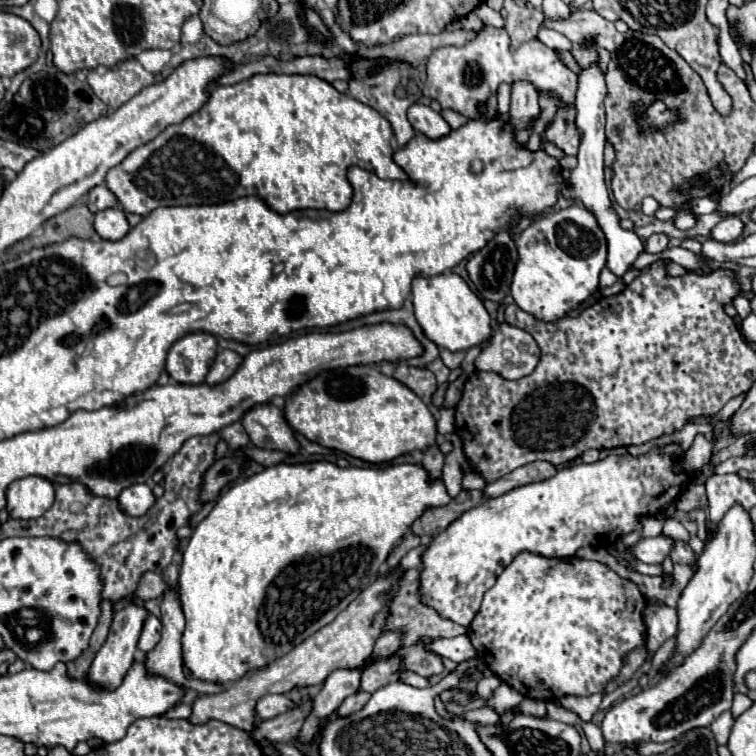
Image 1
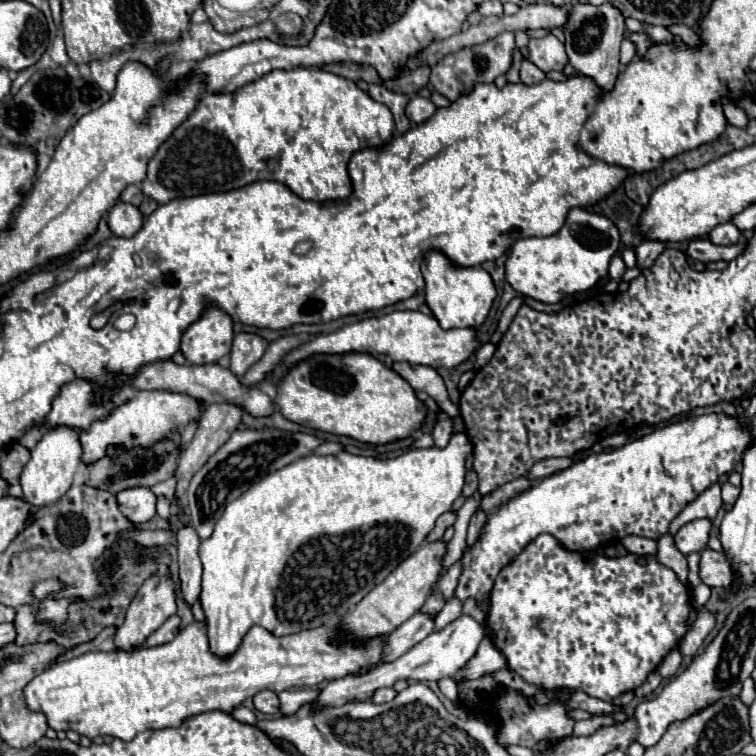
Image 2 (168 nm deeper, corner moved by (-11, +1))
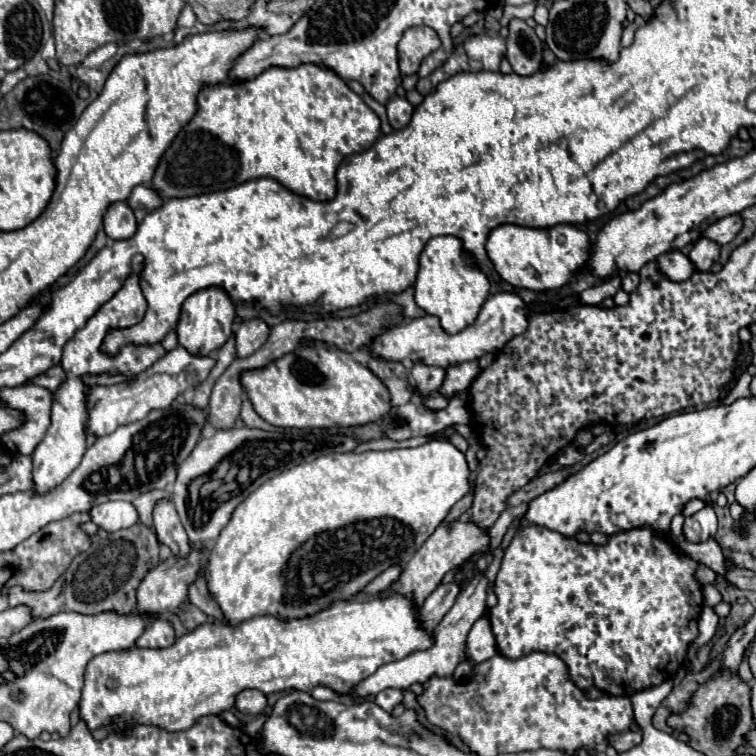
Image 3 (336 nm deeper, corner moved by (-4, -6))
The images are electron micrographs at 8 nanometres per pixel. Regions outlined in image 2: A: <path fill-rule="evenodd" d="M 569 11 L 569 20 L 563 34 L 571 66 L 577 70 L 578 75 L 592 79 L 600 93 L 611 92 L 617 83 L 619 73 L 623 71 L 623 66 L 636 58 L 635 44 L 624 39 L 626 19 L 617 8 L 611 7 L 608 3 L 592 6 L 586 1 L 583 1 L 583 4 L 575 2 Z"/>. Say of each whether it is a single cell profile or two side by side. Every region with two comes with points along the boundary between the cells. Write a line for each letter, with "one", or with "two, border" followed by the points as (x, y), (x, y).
A: two, border (624, 39), (619, 46), (619, 63), (622, 66)

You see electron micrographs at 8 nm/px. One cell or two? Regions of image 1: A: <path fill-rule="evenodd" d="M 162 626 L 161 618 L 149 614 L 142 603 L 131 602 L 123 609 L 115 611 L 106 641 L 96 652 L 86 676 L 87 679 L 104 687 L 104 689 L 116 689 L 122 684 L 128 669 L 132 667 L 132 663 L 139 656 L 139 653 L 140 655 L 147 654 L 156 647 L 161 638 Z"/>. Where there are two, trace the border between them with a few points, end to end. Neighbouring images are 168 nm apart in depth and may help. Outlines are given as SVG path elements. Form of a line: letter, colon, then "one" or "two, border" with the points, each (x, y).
A: two, border (148, 613), (136, 643), (138, 653)

